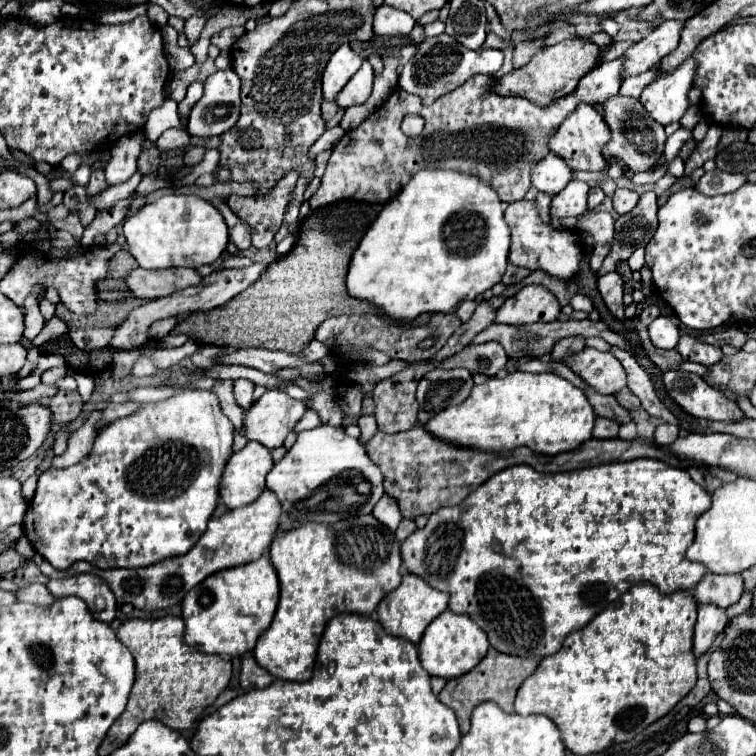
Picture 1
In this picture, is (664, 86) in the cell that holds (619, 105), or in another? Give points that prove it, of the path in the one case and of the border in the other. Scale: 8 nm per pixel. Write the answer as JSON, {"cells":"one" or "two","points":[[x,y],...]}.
{"cells":"two","points":[[639,99],[642,103],[642,106],[644,106],[645,111],[648,112],[648,114],[658,124],[665,126]]}

